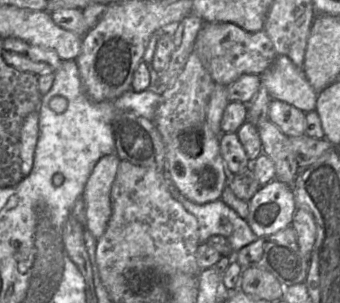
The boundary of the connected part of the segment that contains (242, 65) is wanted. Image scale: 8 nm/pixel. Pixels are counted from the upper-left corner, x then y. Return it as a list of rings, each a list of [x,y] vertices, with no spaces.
[[[230,22],[204,23],[194,44],[194,50],[216,84],[230,86],[245,74],[262,76],[278,56],[264,30],[248,32]]]

